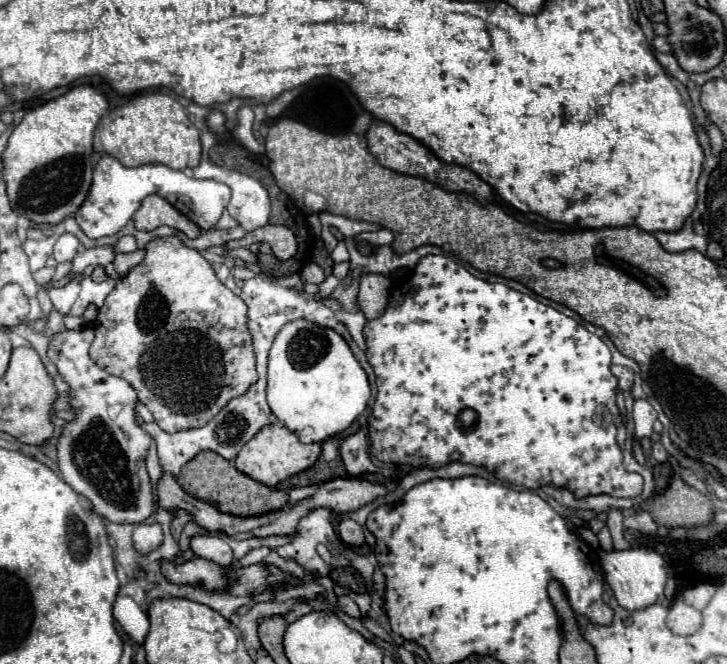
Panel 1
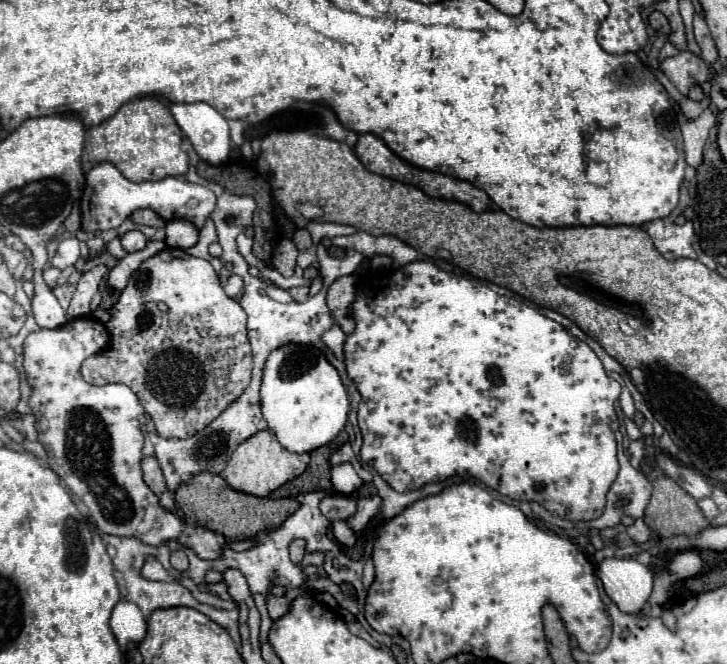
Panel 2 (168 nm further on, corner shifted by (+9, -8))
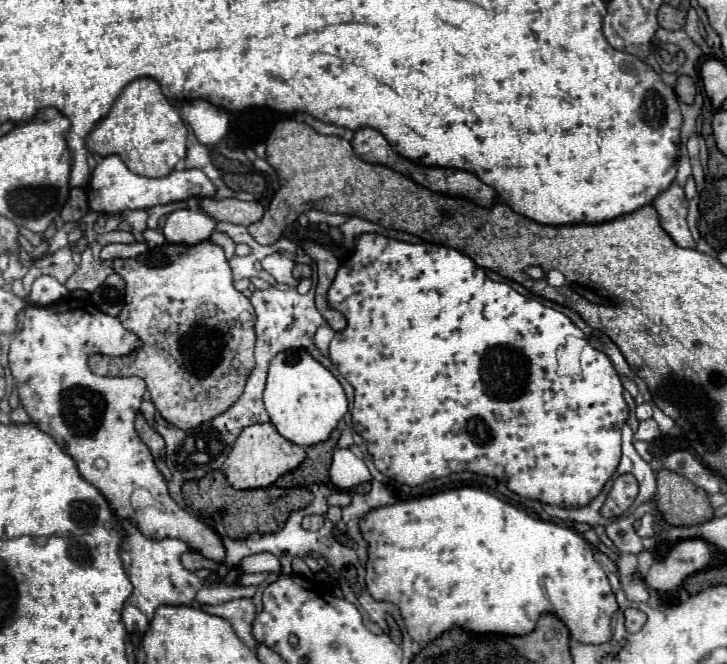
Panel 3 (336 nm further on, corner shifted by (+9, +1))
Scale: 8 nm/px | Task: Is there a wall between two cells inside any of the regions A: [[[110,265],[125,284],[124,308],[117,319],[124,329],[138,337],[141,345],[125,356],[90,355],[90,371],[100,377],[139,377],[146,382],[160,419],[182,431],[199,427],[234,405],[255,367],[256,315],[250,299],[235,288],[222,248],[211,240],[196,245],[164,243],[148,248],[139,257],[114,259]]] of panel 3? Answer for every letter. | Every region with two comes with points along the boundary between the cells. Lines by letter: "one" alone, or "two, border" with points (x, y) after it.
A: one

